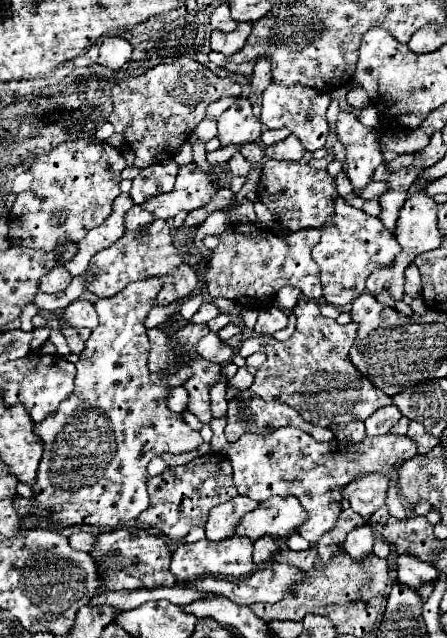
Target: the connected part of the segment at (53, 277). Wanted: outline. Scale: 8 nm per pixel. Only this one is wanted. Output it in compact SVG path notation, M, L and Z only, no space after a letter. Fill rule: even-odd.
M55 266L40 279L40 292L46 292L46 294L62 292L68 288L72 279L73 277L64 266Z

